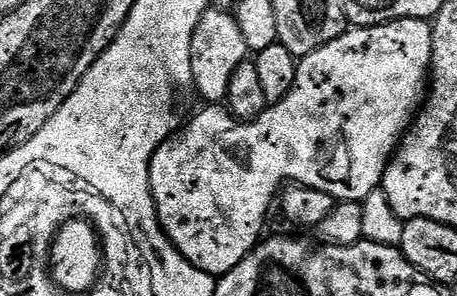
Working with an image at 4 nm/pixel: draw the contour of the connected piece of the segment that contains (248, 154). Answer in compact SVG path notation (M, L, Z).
M398 18L395 22L383 22L379 26L359 26L348 29L347 33L337 40L302 55L297 62L297 76L293 88L282 100L268 105L266 112L259 118L251 122L240 122L233 118L230 110L222 105L207 104L202 107L204 110L200 114L192 116L188 126L186 123L171 137L165 139L151 158L151 191L155 201L155 211L159 213L159 223L162 224L163 231L167 233L171 244L179 249L181 256L185 256L185 260L189 260L189 264L193 264L201 272L212 276L222 276L233 268L237 268L237 264L241 264L241 260L245 260L245 256L249 256L251 251L259 245L261 241L259 233L262 232L263 221L271 210L271 201L274 198L276 201L277 195L284 189L285 184L312 186L333 196L339 202L362 203L363 199L369 197L374 190L380 189L383 173L391 165L392 157L399 149L403 135L412 125L429 86L431 49L433 48L432 29L432 23L421 18Z

